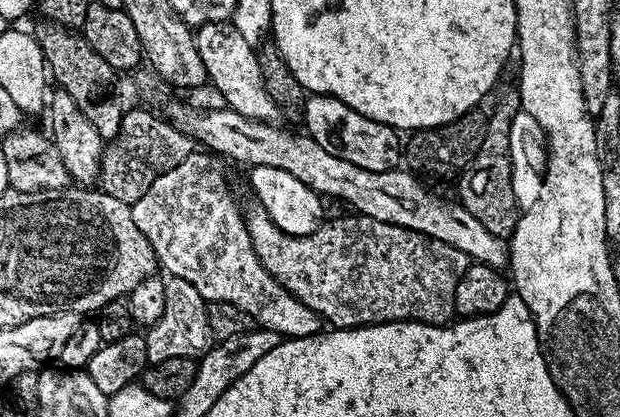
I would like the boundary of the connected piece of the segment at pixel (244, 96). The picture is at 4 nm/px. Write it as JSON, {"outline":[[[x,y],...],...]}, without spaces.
{"outline":[[[230,22],[204,24],[197,29],[198,53],[204,62],[206,79],[223,96],[225,107],[244,114],[249,120],[274,122],[279,119],[277,106],[264,90],[264,78],[260,78],[260,62],[256,48],[244,42],[243,35]]]}

